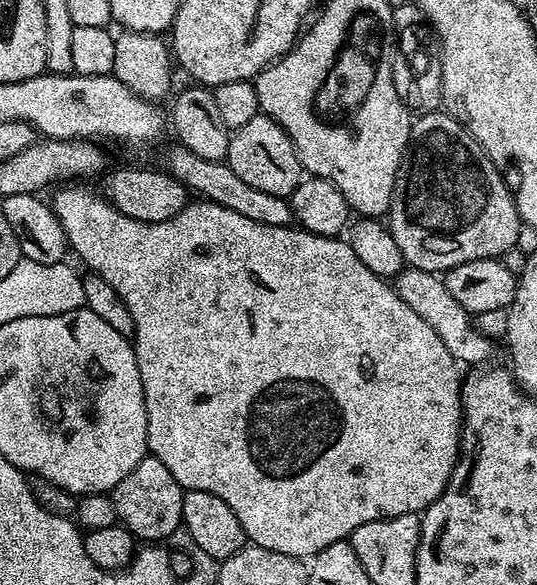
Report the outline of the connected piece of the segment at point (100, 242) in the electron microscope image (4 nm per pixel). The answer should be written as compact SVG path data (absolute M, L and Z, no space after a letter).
M65 184L54 189L51 205L55 216L63 224L63 232L67 236L72 253L74 255L77 253L81 257L81 262L86 266L84 268L86 271L99 275L103 280L107 280L107 284L111 284L111 288L115 288L115 292L121 297L123 304L127 304L127 312L131 312L131 320L135 320L135 332L131 341L139 364L139 380L143 380L143 392L145 393L147 436L149 437L148 453L159 459L167 468L167 472L171 472L171 476L175 476L175 480L180 484L182 490L215 492L215 496L219 496L219 500L225 501L227 508L231 508L231 512L235 512L235 516L239 516L239 524L243 524L243 532L252 545L259 548L271 548L271 552L283 552L287 556L302 560L312 559L314 554L323 552L323 548L327 548L331 544L346 541L349 535L355 532L355 528L359 528L359 524L367 524L380 518L394 518L404 514L420 515L445 491L461 452L463 374L457 371L459 363L457 359L451 356L447 344L443 344L443 340L439 340L439 332L435 332L435 328L431 328L431 324L427 324L427 320L423 320L423 316L419 316L407 304L403 304L403 300L398 296L396 289L386 279L375 276L375 272L371 272L371 268L365 267L359 260L359 256L355 256L355 252L349 247L348 241L342 240L340 237L328 238L327 236L312 234L293 224L288 226L259 224L259 220L251 220L248 216L239 216L239 212L231 212L231 208L223 208L219 204L204 200L190 201L189 205L183 208L183 212L179 212L179 216L175 216L171 220L140 222L139 220L131 220L131 216L123 216L123 212L119 212L110 202L105 201L98 191L96 194L95 191L88 190L85 186L88 185Z

